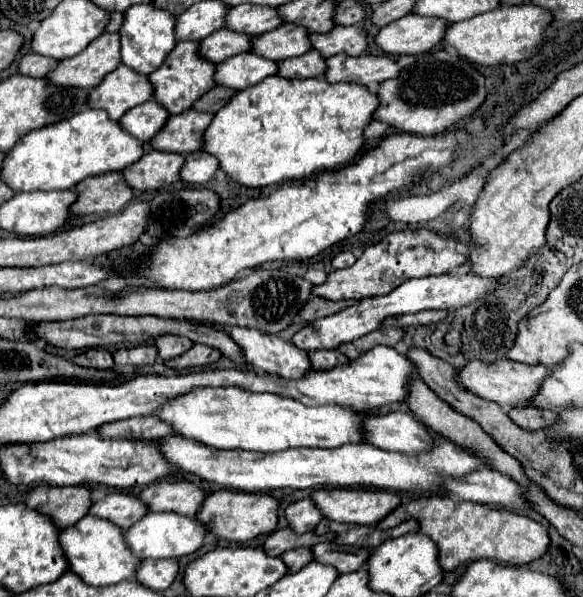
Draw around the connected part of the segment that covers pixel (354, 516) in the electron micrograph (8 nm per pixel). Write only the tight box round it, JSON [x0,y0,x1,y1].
[310,489,400,525]

